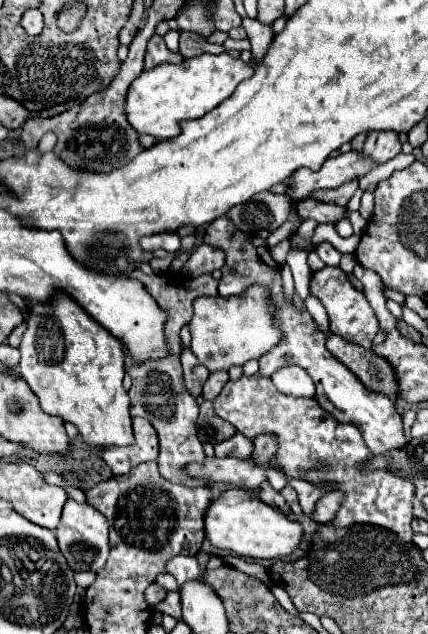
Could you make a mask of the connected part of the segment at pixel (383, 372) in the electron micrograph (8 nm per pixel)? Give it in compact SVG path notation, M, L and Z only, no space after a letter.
M330 335L326 339L326 347L328 351L340 361L344 363L370 391L378 391L388 395L392 401L396 399L396 377L394 371L390 367L390 363L386 359L382 359L380 355L366 351L364 347L358 347L356 343L350 343L338 335Z

